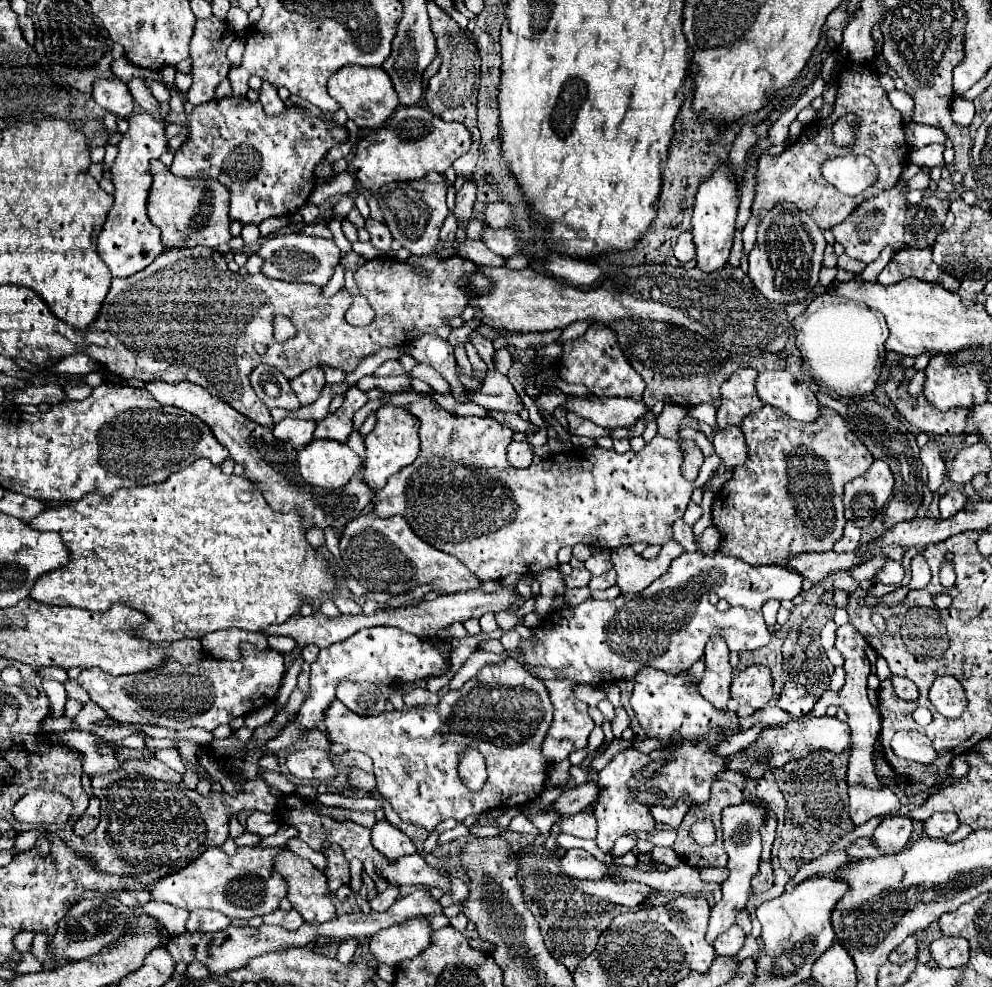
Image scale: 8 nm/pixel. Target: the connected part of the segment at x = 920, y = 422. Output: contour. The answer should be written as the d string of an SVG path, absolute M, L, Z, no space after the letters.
M892 369L884 391L894 401L898 413L906 417L914 427L930 435L960 435L964 431L966 417L970 413L968 409L948 409L942 413L934 409L922 393L918 397L910 397L906 389L908 383L904 379L904 371Z

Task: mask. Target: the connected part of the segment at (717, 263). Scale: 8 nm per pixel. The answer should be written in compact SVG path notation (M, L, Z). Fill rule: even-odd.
M722 163L716 173L700 185L700 191L694 201L694 213L692 213L692 235L696 245L696 267L704 273L718 271L726 265L732 239L734 239L734 221L738 213L738 185L732 181L732 173L728 169L728 163Z

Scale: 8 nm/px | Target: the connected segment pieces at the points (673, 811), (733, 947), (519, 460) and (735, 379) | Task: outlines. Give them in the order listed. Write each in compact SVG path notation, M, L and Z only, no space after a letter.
M682 796L681 800L671 808L665 808L657 805L651 807L651 813L657 823L664 823L670 825L674 831L678 830L684 815L692 808L692 800L689 796Z
M732 925L728 931L724 931L722 935L716 937L714 949L718 955L724 955L724 957L736 955L744 945L744 937L746 937L744 931L738 925Z
M514 441L508 447L508 461L516 469L526 469L532 463L532 457L534 457L534 453L532 453L532 449L530 449L528 443L516 443Z
M738 369L724 385L721 386L722 401L718 409L718 429L724 429L724 425L738 425L742 419L763 407L758 395L756 395L756 377L758 371L754 369Z

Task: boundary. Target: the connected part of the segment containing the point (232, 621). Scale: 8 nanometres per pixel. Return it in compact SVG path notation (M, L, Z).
M198 459L198 461L194 461L194 465L178 471L178 473L172 473L162 483L118 489L110 497L106 497L102 493L90 493L78 501L68 501L68 503L62 503L58 507L44 509L40 515L36 515L28 525L36 531L58 533L62 537L62 543L70 551L70 561L64 567L58 567L54 571L38 577L38 581L34 583L34 587L30 591L30 597L34 601L48 603L48 605L68 605L68 607L96 609L96 611L104 611L112 603L122 603L130 609L142 611L148 617L146 625L134 629L134 633L136 633L136 637L144 637L152 643L162 643L162 641L170 643L170 641L178 641L184 637L202 639L206 633L212 633L218 629L228 629L228 627L240 627L246 631L260 631L268 625L280 625L286 619L290 619L294 613L298 613L304 599L316 599L322 593L332 593L332 589L336 587L336 581L334 581L332 573L328 571L328 561L322 557L320 551L312 549L306 543L300 521L302 521L302 517L294 511L290 511L290 513L272 511L270 505L264 501L262 493L258 493L258 487L250 479L238 477L238 475L224 475L220 467L210 463L210 459Z

